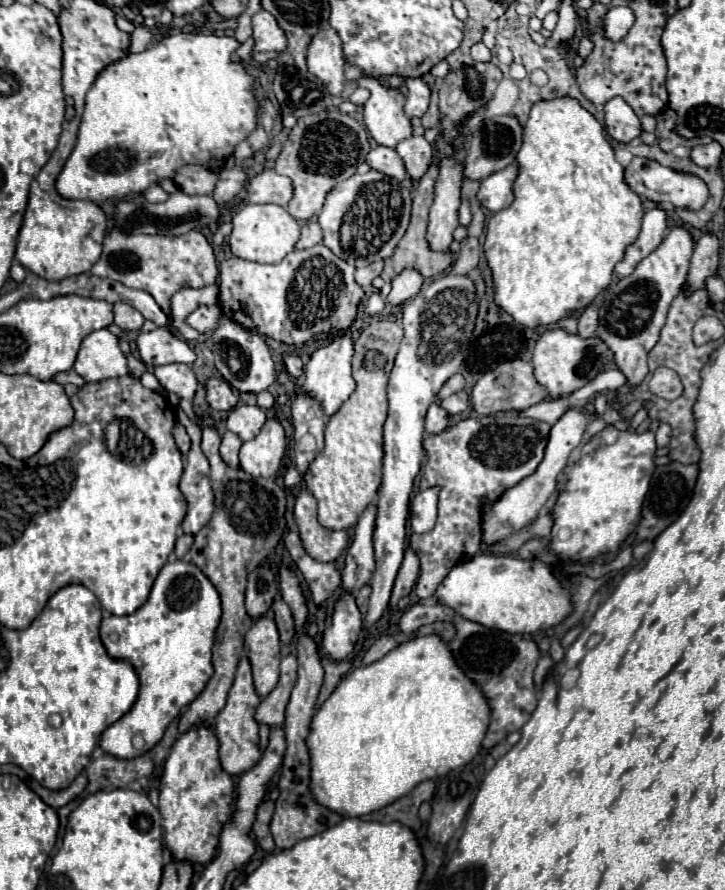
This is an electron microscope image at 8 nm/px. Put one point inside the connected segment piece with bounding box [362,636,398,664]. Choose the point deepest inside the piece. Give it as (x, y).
(384, 644)

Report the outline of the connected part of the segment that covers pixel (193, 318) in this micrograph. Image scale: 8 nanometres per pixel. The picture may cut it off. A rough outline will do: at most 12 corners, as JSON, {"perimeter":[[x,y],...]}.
{"perimeter":[[200,306],[186,324],[200,334],[212,334],[220,308]]}

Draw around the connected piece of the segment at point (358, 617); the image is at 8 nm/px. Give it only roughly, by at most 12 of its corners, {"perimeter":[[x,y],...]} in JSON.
{"perimeter":[[352,594],[334,602],[322,634],[332,660],[352,654],[360,638],[362,614]]}

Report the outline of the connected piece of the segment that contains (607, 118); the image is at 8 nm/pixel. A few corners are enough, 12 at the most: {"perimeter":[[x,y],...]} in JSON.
{"perimeter":[[620,96],[604,104],[608,136],[624,144],[642,132]]}

